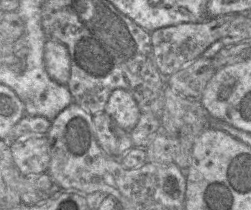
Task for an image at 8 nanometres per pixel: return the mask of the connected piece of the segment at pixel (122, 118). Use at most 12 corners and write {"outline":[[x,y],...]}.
{"outline":[[111,92],[104,112],[118,138],[130,135],[141,114],[133,96]]}

